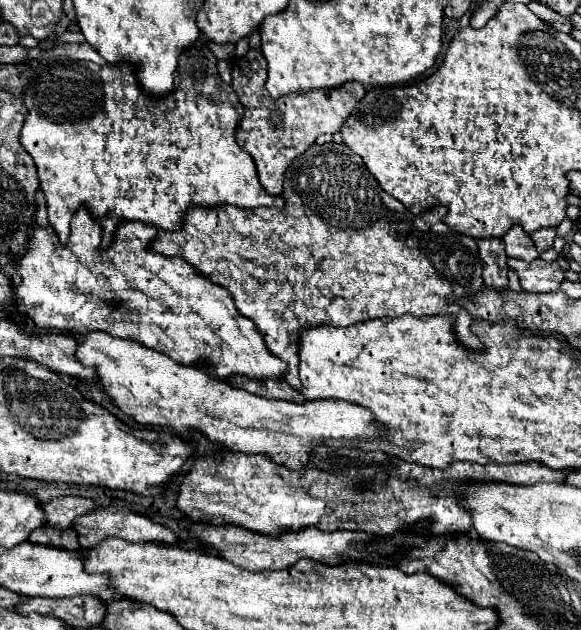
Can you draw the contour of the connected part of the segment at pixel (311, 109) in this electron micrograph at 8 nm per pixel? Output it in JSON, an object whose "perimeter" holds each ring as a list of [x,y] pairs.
{"perimeter":[[[253,49],[245,57],[235,59],[231,63],[231,75],[233,75],[231,87],[245,107],[235,137],[237,143],[253,157],[257,165],[259,181],[269,195],[283,193],[283,177],[287,167],[299,155],[303,155],[307,147],[313,147],[319,135],[341,131],[347,115],[351,115],[351,111],[363,99],[365,93],[361,83],[347,83],[333,91],[309,91],[303,95],[291,93],[273,101],[265,89],[267,61],[261,55],[261,51],[253,51]]]}

